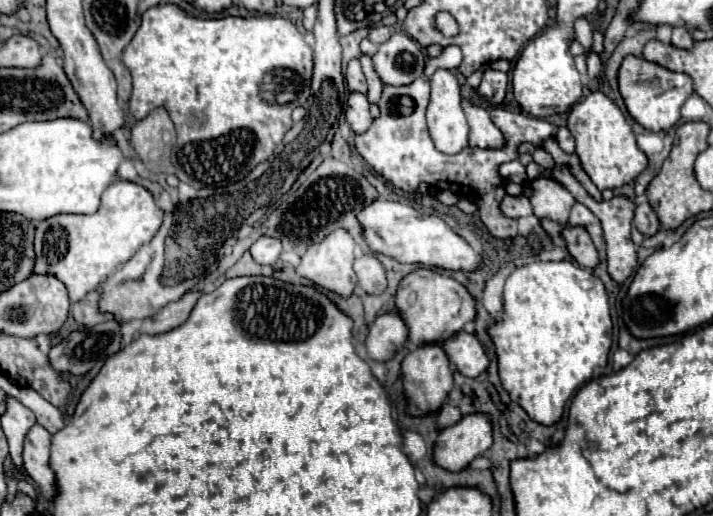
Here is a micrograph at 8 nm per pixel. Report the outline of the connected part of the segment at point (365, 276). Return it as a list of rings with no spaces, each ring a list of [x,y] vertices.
[[[372,254],[358,258],[354,262],[354,272],[356,272],[356,278],[358,278],[358,286],[366,294],[382,294],[386,290],[384,266]]]

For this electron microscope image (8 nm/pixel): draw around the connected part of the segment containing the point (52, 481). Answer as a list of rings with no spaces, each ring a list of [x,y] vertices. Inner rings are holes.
[[[34,424],[24,438],[24,450],[22,450],[24,468],[28,476],[40,484],[46,500],[50,500],[56,494],[56,478],[52,468],[48,466],[50,438],[52,434],[46,428],[42,428],[40,424]]]

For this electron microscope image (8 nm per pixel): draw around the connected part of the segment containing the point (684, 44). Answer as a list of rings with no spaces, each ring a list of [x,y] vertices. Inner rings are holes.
[[[674,28],[672,30],[672,46],[690,50],[694,46],[694,40],[692,40],[692,36],[684,28]]]

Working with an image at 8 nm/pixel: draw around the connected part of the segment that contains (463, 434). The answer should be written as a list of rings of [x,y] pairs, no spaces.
[[[468,414],[456,426],[438,434],[434,462],[444,470],[458,472],[492,446],[492,424],[486,414]]]

